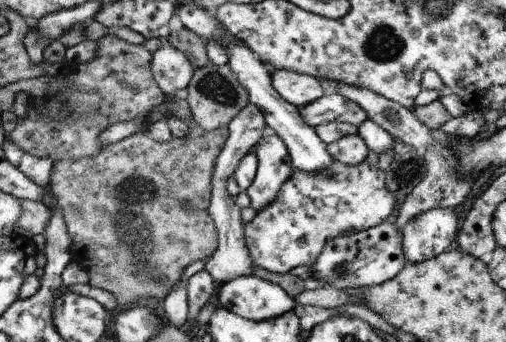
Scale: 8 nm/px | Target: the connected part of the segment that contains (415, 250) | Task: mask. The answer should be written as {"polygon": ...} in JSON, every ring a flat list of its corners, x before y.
{"polygon":[[457,208,427,210,403,226,403,254,414,264,436,258,455,247,459,232]]}

